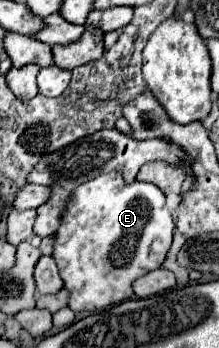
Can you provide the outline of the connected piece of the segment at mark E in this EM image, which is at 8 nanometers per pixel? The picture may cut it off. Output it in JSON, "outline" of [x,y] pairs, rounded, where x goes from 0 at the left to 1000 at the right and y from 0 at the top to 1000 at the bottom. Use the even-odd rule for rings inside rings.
{"outline":[[[479,497],[397,520],[361,543],[342,543],[306,589],[306,606],[288,618],[288,635],[251,670],[260,687],[251,687],[251,721],[242,721],[242,744],[260,750],[269,784],[297,807],[297,830],[324,842],[315,882],[333,894],[425,899],[425,894],[479,894],[516,876],[616,859],[598,819],[635,796],[744,761],[790,693],[790,658],[799,658],[799,635],[753,589],[753,560],[735,555],[726,537],[689,526],[616,520],[571,532],[543,497]]]}

